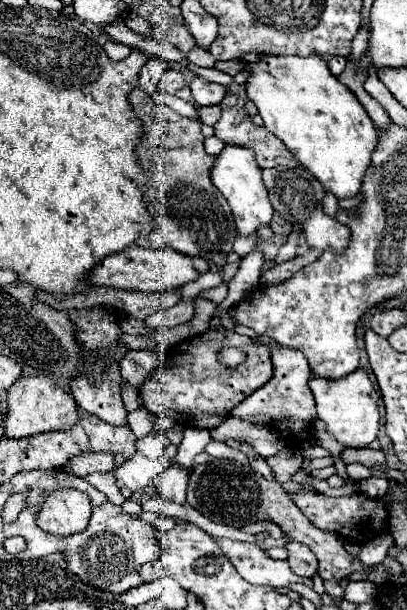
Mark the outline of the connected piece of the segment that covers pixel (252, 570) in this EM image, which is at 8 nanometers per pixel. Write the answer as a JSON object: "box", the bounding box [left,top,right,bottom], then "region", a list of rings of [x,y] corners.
{"box":[217,539,313,589],"region":[[[217,539],[217,543],[223,555],[231,559],[237,573],[251,585],[269,585],[269,587],[281,589],[281,587],[301,583],[301,585],[313,587],[313,581],[295,575],[287,561],[277,561],[267,557],[253,543],[239,543],[231,539]]]}

